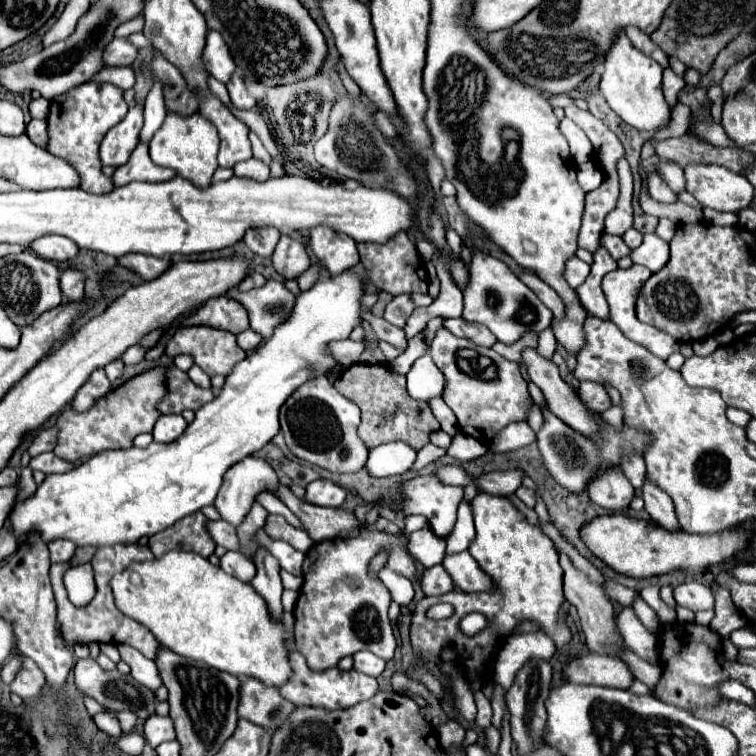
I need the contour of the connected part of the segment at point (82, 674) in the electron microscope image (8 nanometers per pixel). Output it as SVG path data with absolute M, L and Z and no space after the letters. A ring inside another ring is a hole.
M78 659L76 661L76 665L74 665L74 683L76 683L76 689L82 695L92 697L94 701L98 701L100 705L104 705L112 711L128 709L128 711L136 713L140 719L148 719L156 711L156 699L154 699L154 693L148 687L144 687L142 683L132 679L132 675L122 675L118 669L104 671L94 659Z

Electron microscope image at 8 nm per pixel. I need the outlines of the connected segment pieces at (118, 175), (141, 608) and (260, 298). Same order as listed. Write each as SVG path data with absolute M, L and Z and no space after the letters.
M138 145L130 157L130 161L122 167L118 167L112 175L114 187L128 185L132 181L148 181L148 183L158 183L158 181L170 181L174 179L176 173L172 169L162 169L150 161L148 147Z
M168 551L154 561L134 563L110 579L110 589L116 607L126 617L148 627L158 643L182 657L204 661L210 667L228 671L236 677L258 677L260 681L266 681L266 685L284 685L292 673L288 661L290 651L284 645L284 623L276 623L270 619L264 599L254 591L250 583L242 583L236 577L224 573L220 567L212 565L198 553Z
M266 281L262 289L252 289L248 293L232 289L228 291L228 297L234 297L246 307L250 315L250 327L264 339L270 339L274 325L290 317L296 301L294 293L290 293L284 283L278 281Z

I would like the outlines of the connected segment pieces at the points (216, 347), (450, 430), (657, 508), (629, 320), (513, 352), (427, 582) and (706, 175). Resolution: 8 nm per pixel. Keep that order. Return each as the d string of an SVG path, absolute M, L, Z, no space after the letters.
M206 325L178 329L172 341L168 341L166 351L172 357L190 355L194 363L210 377L230 373L232 365L246 357L232 333Z
M432 397L432 399L428 399L426 403L428 403L430 409L434 411L434 417L438 419L440 429L454 437L454 435L458 433L458 423L456 423L456 417L454 417L452 409L442 401L442 397Z
M644 479L642 499L644 499L644 507L650 513L652 521L658 521L658 525L666 525L666 529L680 529L680 525L674 517L674 505L672 505L670 497L666 493L662 493L662 489L656 483L652 483L650 479Z
M634 265L630 269L616 269L612 273L608 273L602 281L602 289L604 289L604 295L606 295L606 301L610 305L610 321L616 323L616 327L634 343L640 343L644 345L648 351L652 351L656 357L660 359L668 359L670 353L678 351L678 341L674 341L674 337L670 337L668 333L662 333L660 329L654 329L646 323L640 323L636 313L634 313L634 305L636 305L636 299L638 299L638 293L640 293L640 287L646 283L646 279L652 275L652 271L644 265Z
M522 339L522 341L518 341L516 345L502 345L502 343L498 343L498 341L492 345L492 349L494 349L496 353L500 353L500 355L506 357L508 361L516 361L516 363L522 361L522 351L528 349L528 347L536 347L536 343L524 343L524 339Z
M440 565L424 569L418 583L420 583L424 595L444 595L444 593L454 589L454 583L450 581L450 575Z
M690 163L684 167L684 177L686 191L694 195L702 207L736 213L754 199L750 181L722 165Z

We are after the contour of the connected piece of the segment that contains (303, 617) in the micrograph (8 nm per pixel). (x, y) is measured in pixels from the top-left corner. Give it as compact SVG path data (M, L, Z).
M362 529L356 539L322 541L306 553L304 585L294 609L294 631L296 649L306 657L314 671L336 667L342 657L364 649L384 661L392 659L396 649L392 623L388 619L388 605L392 597L380 579L368 577L368 563L382 547L390 547L390 567L414 579L416 561L408 553L406 543L408 539L402 533L388 535L382 531Z

